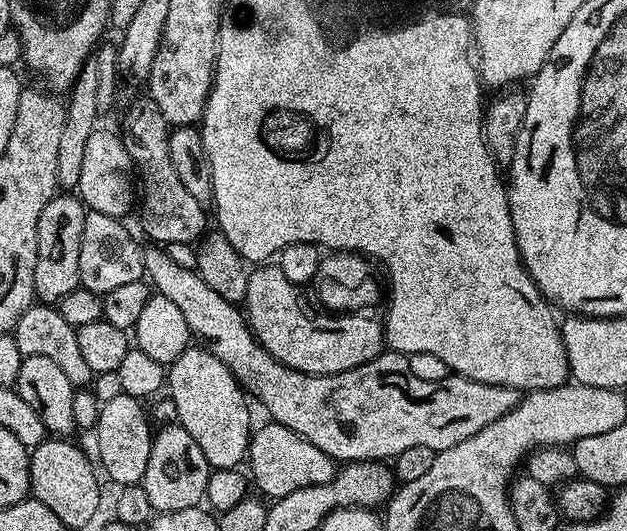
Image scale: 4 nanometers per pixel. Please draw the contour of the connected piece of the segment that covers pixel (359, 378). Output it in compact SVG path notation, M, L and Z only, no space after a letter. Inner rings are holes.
M162 246L143 247L143 270L150 286L158 294L169 297L169 301L173 301L173 305L181 309L185 321L189 321L192 336L199 338L200 335L204 339L200 340L207 350L230 369L244 392L252 396L255 394L263 402L264 409L271 414L268 416L274 422L293 429L298 435L305 437L305 441L313 441L313 445L317 445L321 453L340 464L387 461L383 459L391 461L413 445L425 445L436 453L444 451L473 437L473 433L481 433L485 425L493 425L497 417L505 417L505 413L519 404L520 392L511 387L485 385L481 381L466 379L464 375L454 373L448 374L448 379L426 379L411 368L412 360L408 356L390 349L384 350L373 361L354 367L352 371L342 371L336 375L301 373L277 362L252 334L244 312L236 304L215 293L195 271L181 269L181 265L177 265L177 261L173 261L173 257L169 257Z

